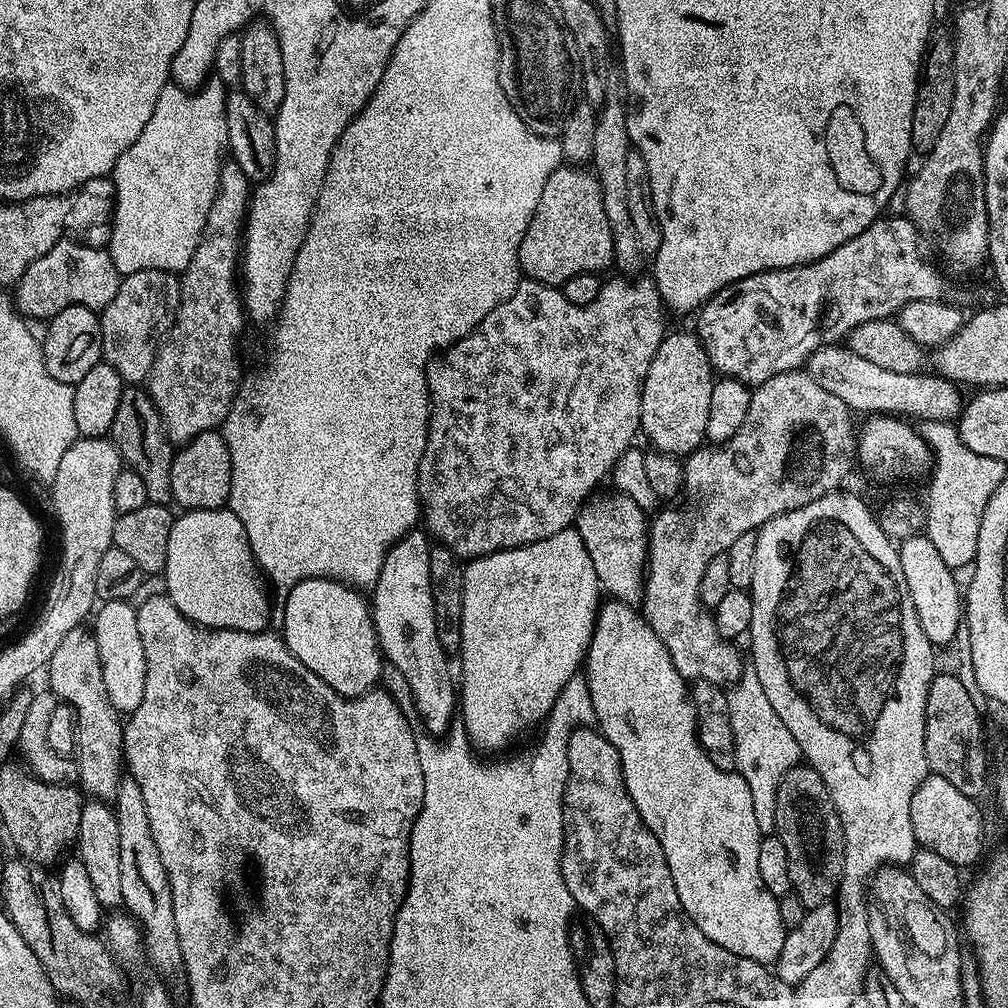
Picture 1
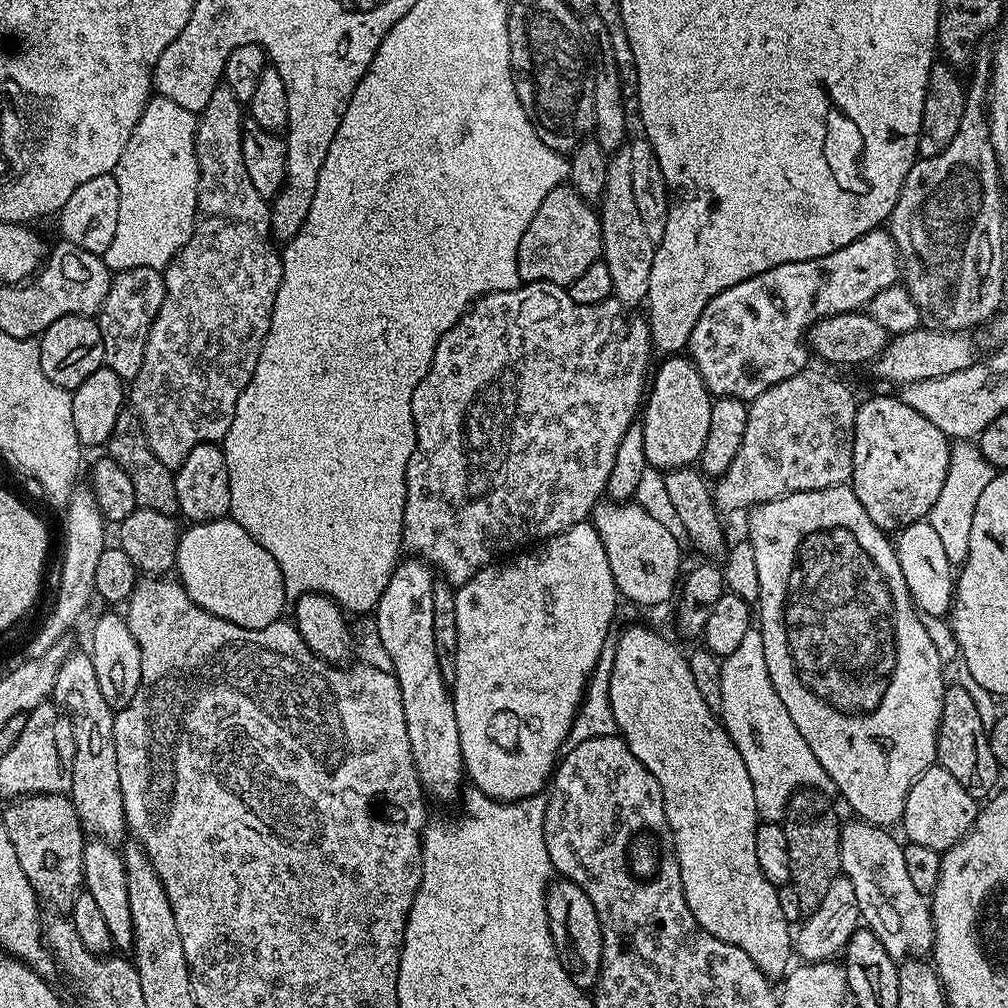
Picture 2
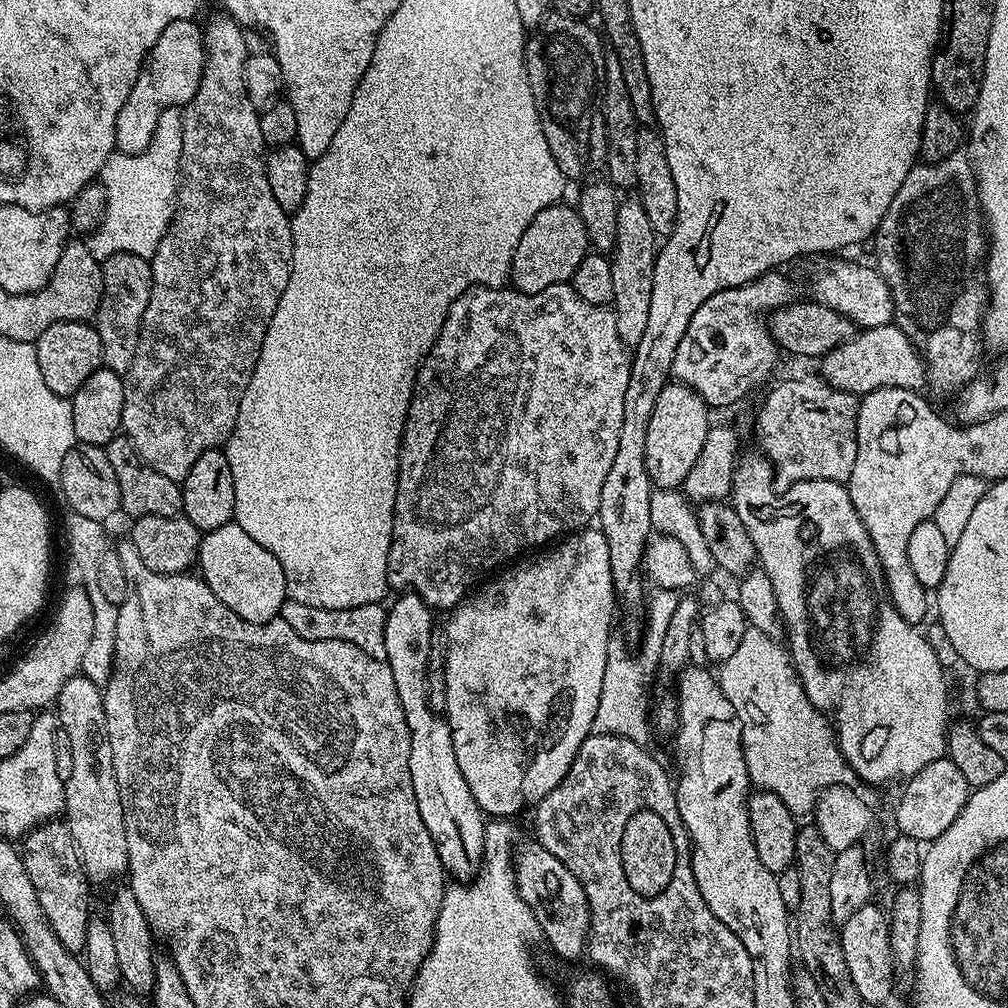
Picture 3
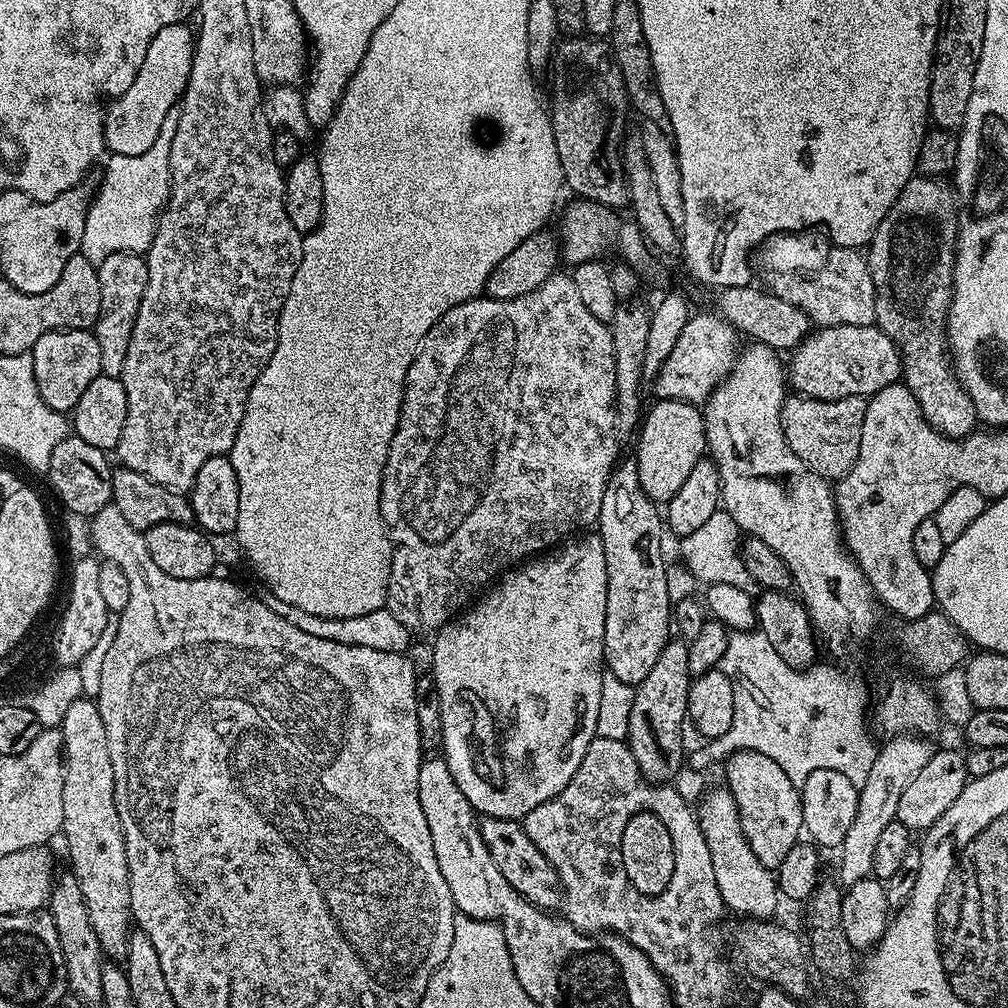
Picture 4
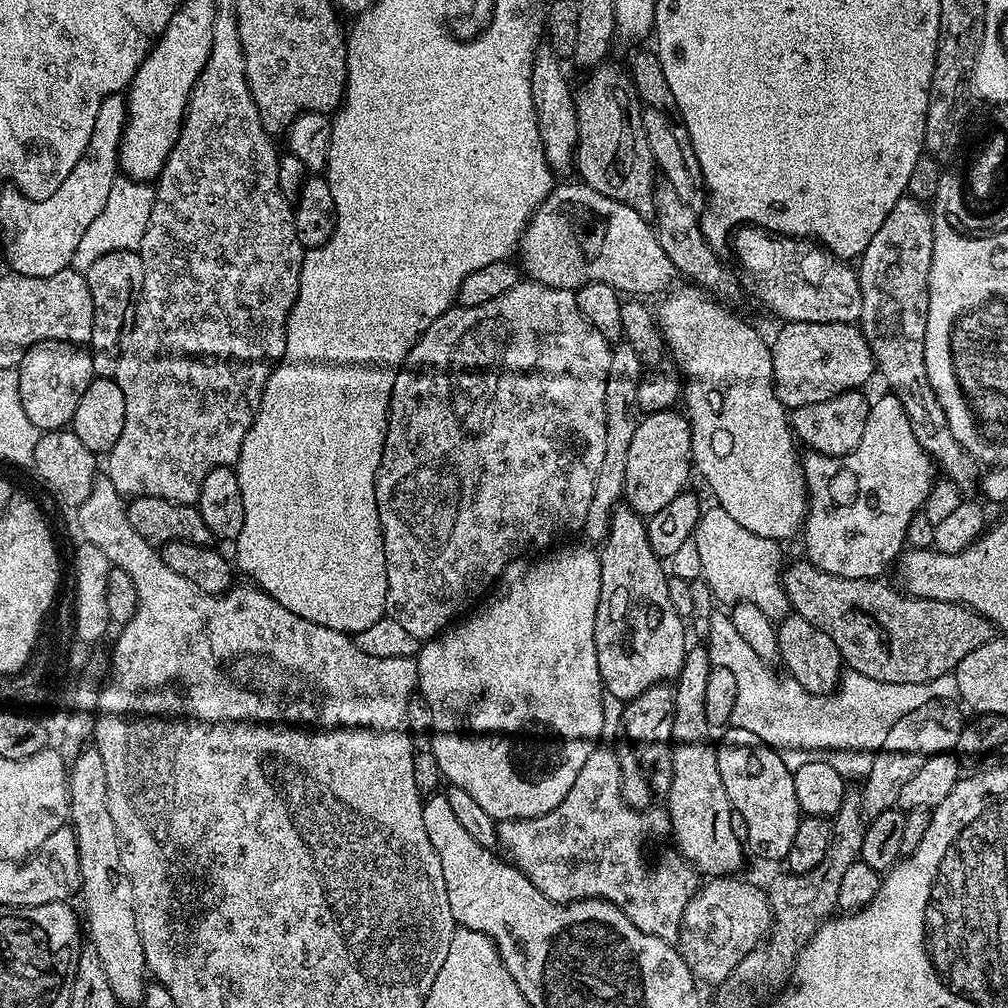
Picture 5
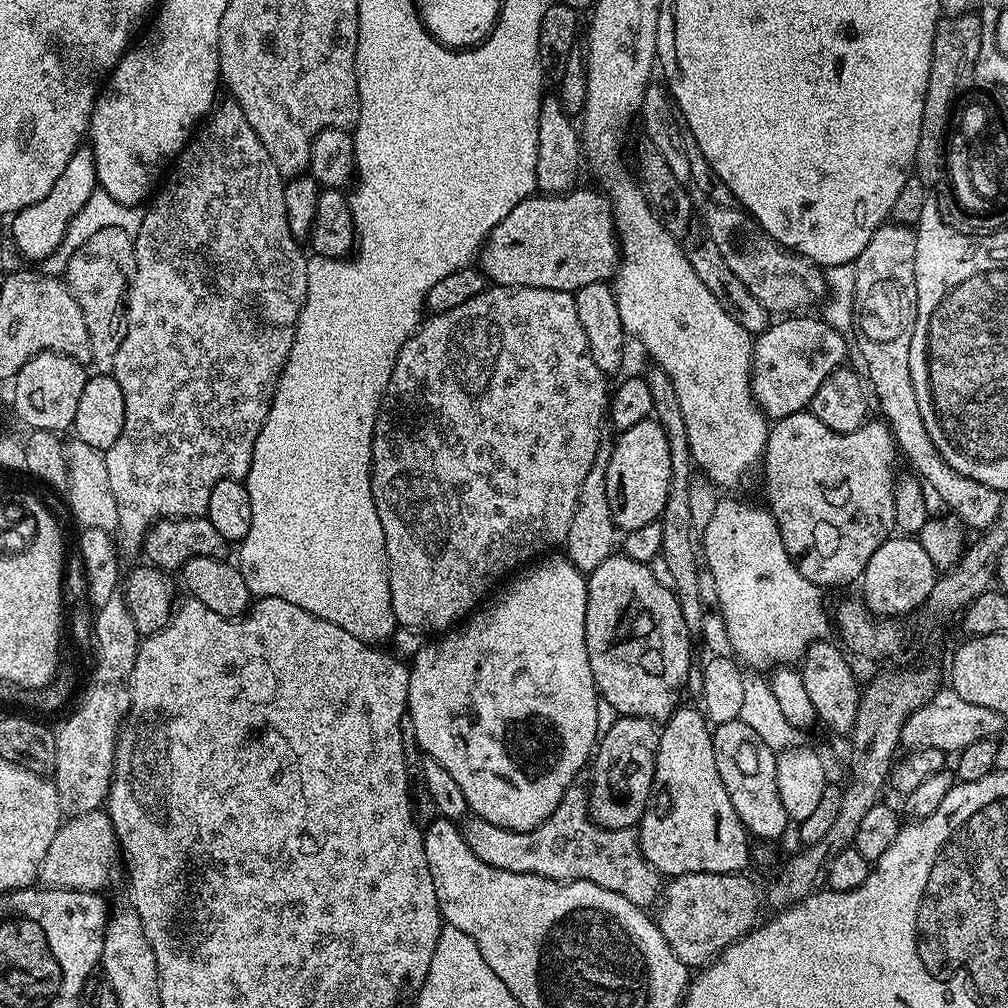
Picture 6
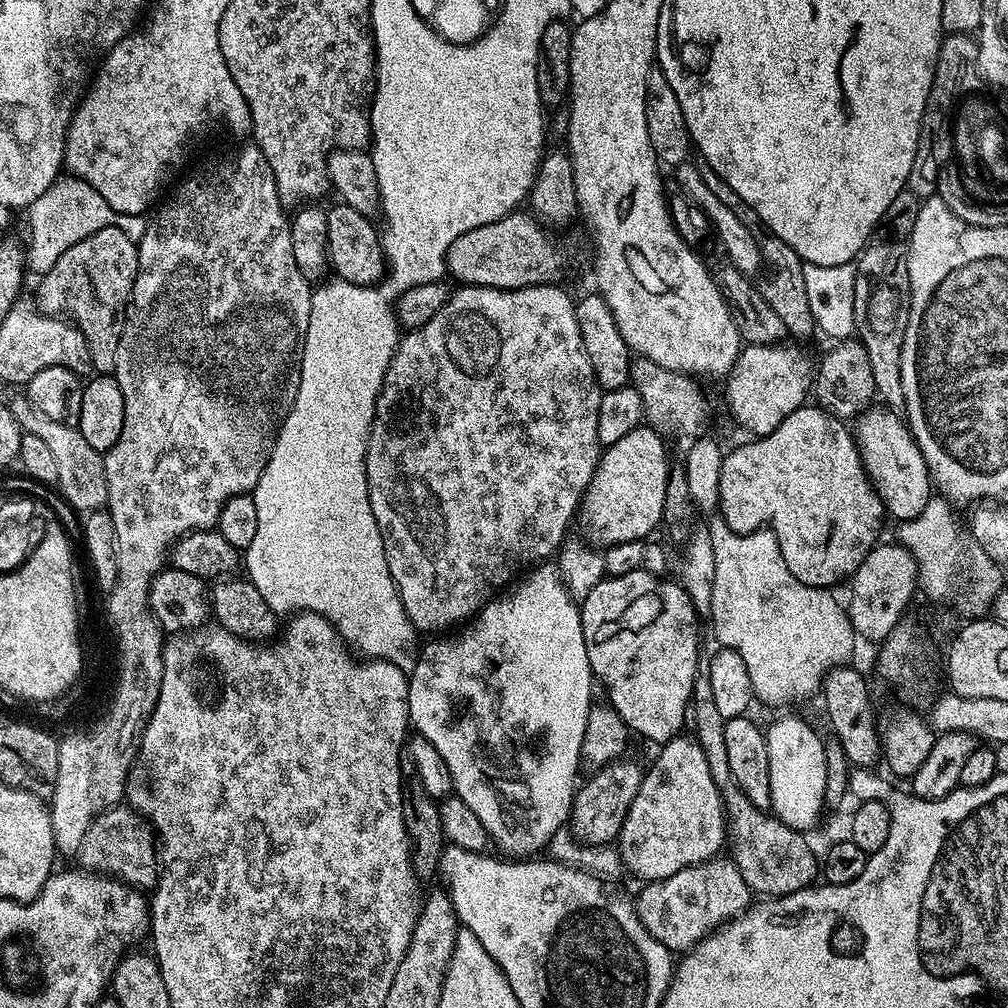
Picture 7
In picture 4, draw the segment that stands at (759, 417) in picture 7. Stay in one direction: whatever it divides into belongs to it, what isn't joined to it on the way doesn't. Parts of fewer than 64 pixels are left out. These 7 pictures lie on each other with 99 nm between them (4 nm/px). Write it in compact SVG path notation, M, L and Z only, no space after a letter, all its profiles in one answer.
M875 324L866 326L834 326L833 328L817 327L809 331L808 336L791 353L792 365L786 368L786 376L797 393L815 400L837 400L847 396L871 398L878 390L897 383L901 379L900 351L896 343Z

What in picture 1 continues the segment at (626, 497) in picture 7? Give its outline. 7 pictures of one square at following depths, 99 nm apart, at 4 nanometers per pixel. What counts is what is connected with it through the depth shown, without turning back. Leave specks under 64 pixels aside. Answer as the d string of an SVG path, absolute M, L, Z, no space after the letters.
M669 331L654 358L642 386L640 432L651 447L665 456L687 458L706 440L706 418L710 418L710 390L714 369L695 331Z

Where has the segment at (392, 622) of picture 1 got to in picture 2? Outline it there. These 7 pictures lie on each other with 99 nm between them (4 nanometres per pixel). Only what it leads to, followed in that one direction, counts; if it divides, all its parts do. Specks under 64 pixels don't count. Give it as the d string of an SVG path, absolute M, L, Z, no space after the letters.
M404 558L397 563L392 575L382 590L382 598L374 609L374 619L378 626L378 638L390 654L391 673L396 677L398 690L402 690L402 714L406 714L406 734L410 734L410 750L418 770L420 784L429 797L448 804L459 797L462 792L460 783L465 783L466 773L462 758L462 742L458 734L458 718L454 718L454 702L449 685L444 683L442 673L438 670L437 655L434 650L433 629L433 571L419 558Z

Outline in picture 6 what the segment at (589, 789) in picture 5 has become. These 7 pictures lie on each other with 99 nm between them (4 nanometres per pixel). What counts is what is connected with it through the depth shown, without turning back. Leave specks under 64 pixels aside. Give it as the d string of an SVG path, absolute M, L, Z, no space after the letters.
M580 782L572 783L554 814L542 826L529 832L511 832L494 826L472 814L459 821L460 837L474 850L476 857L498 870L510 870L545 876L551 880L585 880L606 890L622 894L638 907L647 909L662 896L662 877L646 862L635 831L623 828L611 832L600 828L588 811L588 790Z

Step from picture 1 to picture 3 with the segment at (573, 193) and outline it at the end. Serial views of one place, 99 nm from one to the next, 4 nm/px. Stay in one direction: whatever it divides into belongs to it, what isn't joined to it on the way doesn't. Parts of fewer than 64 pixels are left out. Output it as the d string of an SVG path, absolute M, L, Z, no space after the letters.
M557 202L544 208L534 222L526 226L526 234L522 234L522 239L518 241L518 250L514 250L512 259L510 284L515 291L538 294L546 290L546 286L569 283L582 258L588 255L590 245L586 226L577 209L571 203L564 203Z

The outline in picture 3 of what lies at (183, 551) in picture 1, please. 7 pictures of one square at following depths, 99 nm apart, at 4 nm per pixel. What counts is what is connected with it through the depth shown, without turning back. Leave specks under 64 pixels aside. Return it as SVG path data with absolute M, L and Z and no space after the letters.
M235 522L201 535L198 572L206 586L210 586L210 590L214 590L214 594L218 594L218 598L246 622L264 624L277 619L281 606L288 599L282 562L278 562L266 546L258 546L258 542L254 542L254 538Z

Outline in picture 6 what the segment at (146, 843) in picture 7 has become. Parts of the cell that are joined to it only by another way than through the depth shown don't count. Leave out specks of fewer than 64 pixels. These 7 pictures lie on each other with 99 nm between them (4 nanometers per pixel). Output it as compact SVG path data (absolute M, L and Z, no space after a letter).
M107 811L68 816L54 834L54 842L50 842L50 850L46 850L46 858L42 858L38 880L45 888L100 892L108 880L108 872L116 868L116 856L118 860L116 831Z

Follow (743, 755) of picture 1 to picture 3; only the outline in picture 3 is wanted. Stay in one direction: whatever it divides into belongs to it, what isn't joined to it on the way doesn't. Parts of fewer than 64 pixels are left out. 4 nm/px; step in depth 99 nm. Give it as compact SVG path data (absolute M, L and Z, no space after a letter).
M748 627L746 634L742 634L738 650L734 650L734 654L730 654L730 658L719 665L718 679L726 698L730 698L730 702L734 702L734 710L738 710L748 778L757 789L773 792L782 798L784 805L793 814L801 814L811 813L815 809L816 799L825 788L834 784L852 786L857 783L856 771L840 753L840 745L836 743L836 733L829 717L806 698L804 687L796 676L796 667L792 665L792 658L779 639L762 634L762 630L757 628Z

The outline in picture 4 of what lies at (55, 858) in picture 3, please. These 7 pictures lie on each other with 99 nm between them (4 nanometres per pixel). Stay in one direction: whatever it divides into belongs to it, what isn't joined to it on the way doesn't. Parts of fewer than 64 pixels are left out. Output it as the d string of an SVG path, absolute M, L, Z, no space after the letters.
M71 874L57 875L46 910L54 920L54 930L58 932L58 946L62 946L69 993L84 1004L102 1005L102 970L106 957L98 942L98 934L94 934L94 926L90 926L90 910L86 910L86 898L82 898L78 878Z

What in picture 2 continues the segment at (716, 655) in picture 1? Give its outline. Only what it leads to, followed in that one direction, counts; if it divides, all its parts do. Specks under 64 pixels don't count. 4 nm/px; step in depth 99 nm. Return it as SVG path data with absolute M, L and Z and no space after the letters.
M805 370L794 374L794 378L786 378L770 390L766 390L758 399L748 404L748 421L746 422L746 434L742 437L742 446L738 446L738 454L734 462L730 464L714 484L714 503L721 513L736 512L739 508L751 510L758 504L765 504L771 500L777 500L790 494L799 492L813 492L823 488L838 488L847 485L852 478L852 459L854 458L854 430L856 429L856 409L858 407L857 397L852 397L852 392L840 380L835 380L832 376L827 376L824 372L812 372Z

